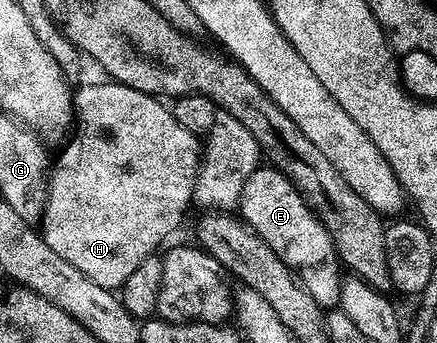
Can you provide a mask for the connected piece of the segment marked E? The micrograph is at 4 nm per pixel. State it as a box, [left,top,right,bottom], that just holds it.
[237,166,345,310]

